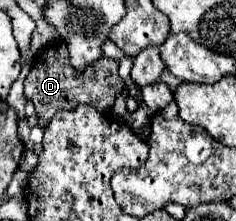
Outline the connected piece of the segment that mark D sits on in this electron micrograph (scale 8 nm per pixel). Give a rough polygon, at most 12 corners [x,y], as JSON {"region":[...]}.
{"region":[[43,47],[25,79],[39,127],[89,103],[105,113],[125,83],[115,59],[75,75],[67,47]]}

